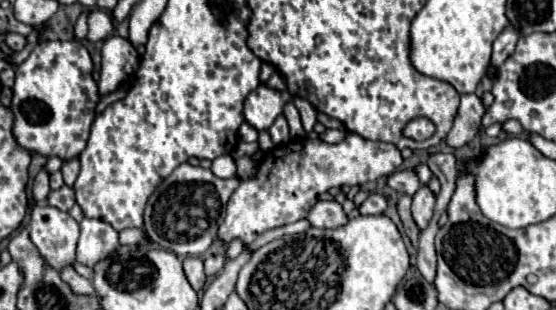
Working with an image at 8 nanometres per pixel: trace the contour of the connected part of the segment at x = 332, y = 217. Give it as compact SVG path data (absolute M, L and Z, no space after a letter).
M320 200L308 214L308 220L316 228L340 228L348 222L342 206L336 200Z

